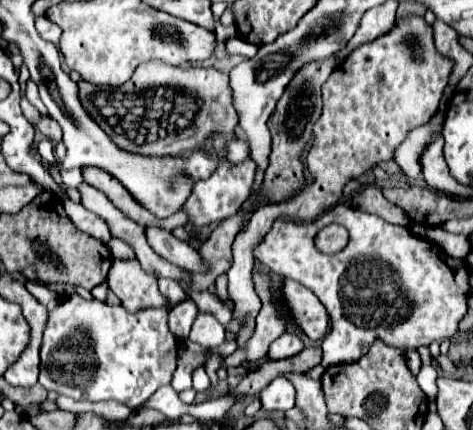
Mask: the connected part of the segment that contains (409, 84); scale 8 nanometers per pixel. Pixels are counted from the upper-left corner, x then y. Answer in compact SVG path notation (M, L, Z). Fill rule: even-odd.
M416 16L394 24L388 34L362 44L336 66L328 82L322 86L324 108L314 124L314 144L306 158L312 184L286 202L258 208L254 218L250 218L248 226L234 240L234 264L228 270L228 294L236 304L234 318L242 322L238 348L244 348L254 336L256 316L262 308L250 276L254 268L254 244L264 238L276 218L284 216L294 222L310 222L342 198L346 182L382 162L394 160L394 152L406 140L408 132L426 124L436 114L448 84L450 68L450 60L440 56L434 48L432 28L424 18Z

